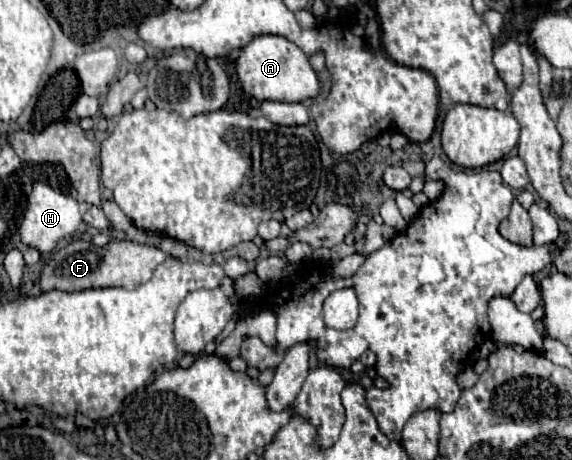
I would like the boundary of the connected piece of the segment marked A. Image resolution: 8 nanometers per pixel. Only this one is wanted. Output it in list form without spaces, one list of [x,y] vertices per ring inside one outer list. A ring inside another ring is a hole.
[[[260,35],[254,37],[240,53],[236,61],[236,71],[240,85],[246,93],[256,97],[258,101],[292,101],[302,103],[320,95],[324,81],[312,69],[308,55],[296,47],[292,41],[278,35]]]

